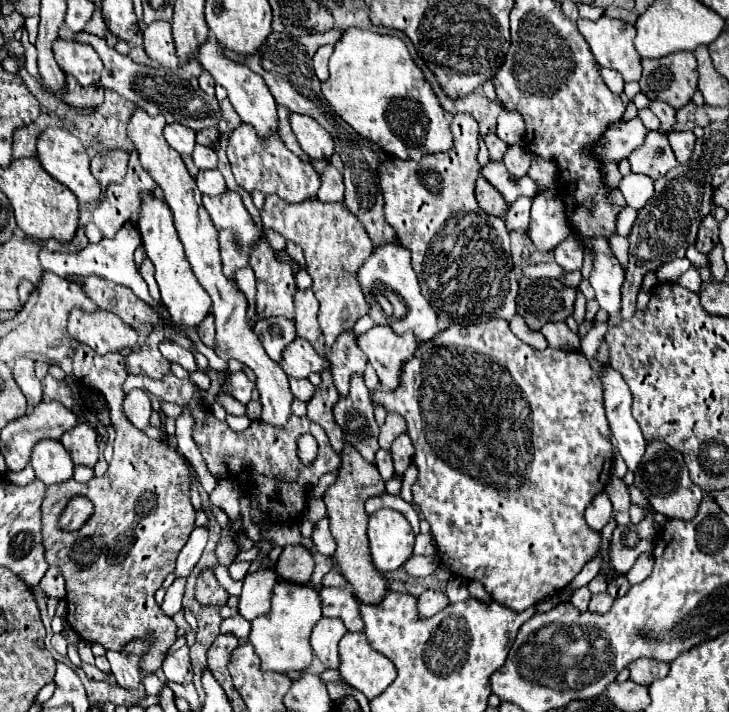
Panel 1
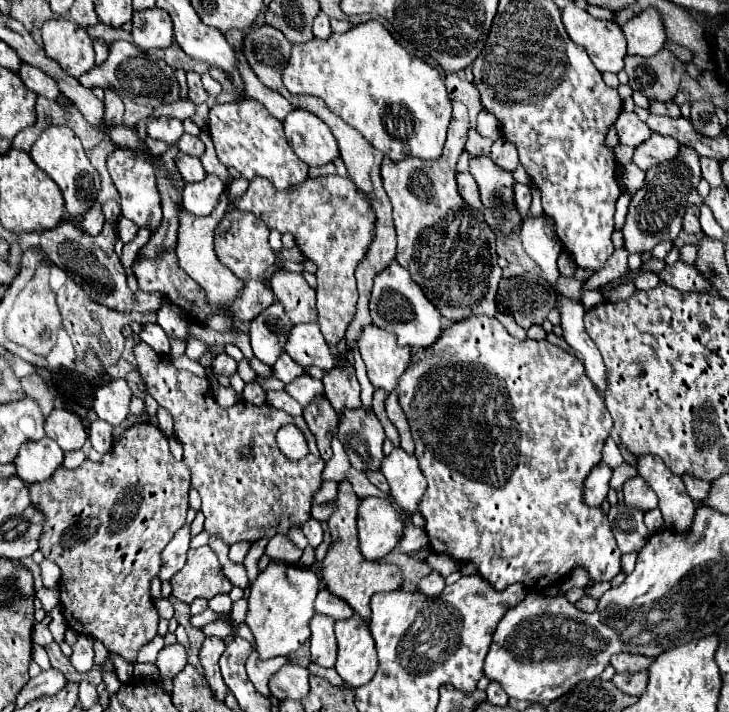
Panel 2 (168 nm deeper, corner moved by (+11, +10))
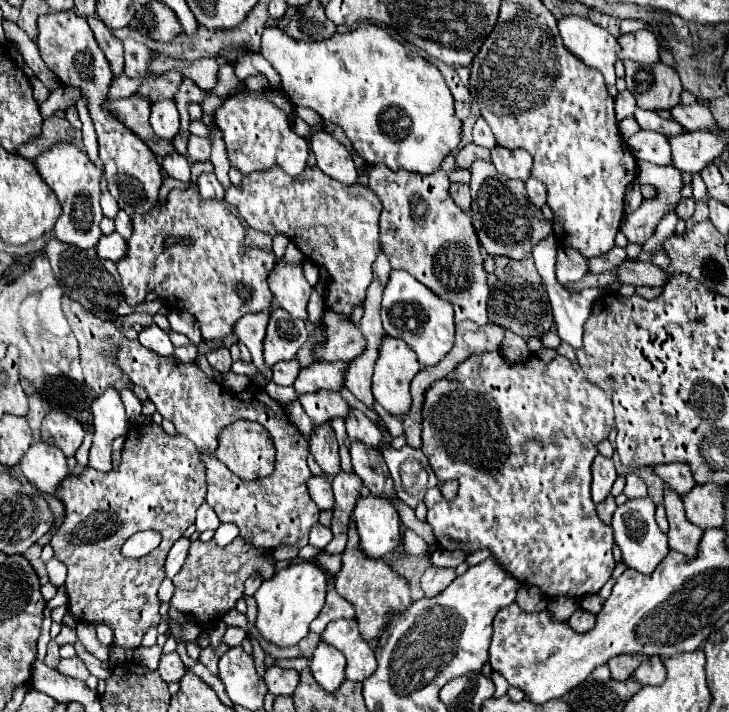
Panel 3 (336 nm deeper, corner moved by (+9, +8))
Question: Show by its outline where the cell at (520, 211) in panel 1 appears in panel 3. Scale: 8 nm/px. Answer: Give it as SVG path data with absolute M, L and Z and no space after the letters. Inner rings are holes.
M529 178L527 182L525 182L525 188L527 188L527 198L535 204L535 206L543 206L545 204L545 188L543 188L543 184L539 184L539 180L535 180L535 178Z

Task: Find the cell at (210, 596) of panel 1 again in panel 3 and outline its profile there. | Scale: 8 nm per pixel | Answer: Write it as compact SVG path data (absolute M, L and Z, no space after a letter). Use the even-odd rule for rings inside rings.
M235 538L225 548L219 548L213 540L209 542L195 540L191 542L183 568L173 578L175 594L169 604L201 624L211 624L219 620L227 610L235 608L235 602L243 598L243 582L253 572L259 572L263 578L273 576L273 558L269 550L255 548L247 544L243 538Z

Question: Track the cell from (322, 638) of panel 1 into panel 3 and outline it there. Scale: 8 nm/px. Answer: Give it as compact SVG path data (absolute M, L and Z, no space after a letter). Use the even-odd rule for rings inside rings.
M319 640L309 668L319 686L327 692L337 690L345 680L345 656L337 648L331 648L331 644L327 644L325 640Z

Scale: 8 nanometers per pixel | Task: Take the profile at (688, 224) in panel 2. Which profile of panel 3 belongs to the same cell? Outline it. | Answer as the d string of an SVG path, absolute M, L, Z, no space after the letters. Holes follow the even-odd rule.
M683 198L679 202L679 206L675 208L675 214L681 218L681 220L689 220L695 212L695 200L693 198Z

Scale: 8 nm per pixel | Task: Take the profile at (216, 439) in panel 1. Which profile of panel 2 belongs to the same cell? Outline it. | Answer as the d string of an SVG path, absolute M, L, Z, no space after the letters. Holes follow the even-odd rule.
M145 342L135 344L133 354L137 360L137 372L147 384L149 394L157 400L159 406L167 408L175 420L175 434L179 442L183 444L183 462L191 470L193 488L203 498L201 512L205 514L205 530L209 534L217 534L225 544L235 544L243 540L257 542L261 538L273 538L275 534L287 536L293 526L301 528L301 524L305 524L311 518L309 510L313 504L313 496L321 486L321 472L323 472L325 462L319 456L319 450L303 418L293 418L285 414L283 410L277 410L269 404L255 406L255 404L247 404L245 400L237 402L231 408L221 408L215 402L213 394L209 392L207 378L199 378L187 370L177 370L169 356L159 356L151 346L145 346ZM285 424L295 424L303 432L309 446L309 454L305 458L289 460L279 450L276 434L277 430ZM245 446L253 450L253 458L249 460L239 458L239 450Z

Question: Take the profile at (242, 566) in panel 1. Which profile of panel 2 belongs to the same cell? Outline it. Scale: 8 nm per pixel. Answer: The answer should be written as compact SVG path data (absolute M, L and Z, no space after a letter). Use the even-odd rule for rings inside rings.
M239 542L230 546L229 558L237 564L243 564L243 561L251 547L249 542Z

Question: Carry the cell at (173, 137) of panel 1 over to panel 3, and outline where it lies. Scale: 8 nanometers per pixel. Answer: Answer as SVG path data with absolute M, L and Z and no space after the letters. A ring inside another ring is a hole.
M161 100L151 106L151 128L163 140L173 140L179 132L179 112L173 100Z

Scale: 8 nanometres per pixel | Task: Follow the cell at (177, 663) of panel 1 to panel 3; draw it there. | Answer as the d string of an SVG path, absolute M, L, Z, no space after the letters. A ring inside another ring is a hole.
M177 652L163 654L159 660L159 674L165 682L179 682L185 674L185 664L181 662L181 656Z

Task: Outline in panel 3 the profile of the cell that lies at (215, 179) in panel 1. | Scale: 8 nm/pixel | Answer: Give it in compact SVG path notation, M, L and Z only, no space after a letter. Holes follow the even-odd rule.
M169 154L161 160L163 164L163 170L175 178L175 180L181 180L181 182L191 182L191 164L185 156L181 154Z

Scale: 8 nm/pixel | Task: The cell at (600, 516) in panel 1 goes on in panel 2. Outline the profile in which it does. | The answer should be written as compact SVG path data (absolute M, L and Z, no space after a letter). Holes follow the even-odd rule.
M597 464L595 470L585 480L585 504L589 506L601 506L609 492L609 480L613 470L607 464Z

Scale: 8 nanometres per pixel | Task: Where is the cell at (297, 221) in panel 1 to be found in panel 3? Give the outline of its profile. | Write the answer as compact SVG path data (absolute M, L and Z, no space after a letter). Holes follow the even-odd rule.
M307 166L305 172L297 178L287 176L279 168L265 170L265 172L251 172L243 176L241 186L231 186L225 192L225 200L233 204L239 210L239 216L255 230L265 232L269 236L283 234L291 238L291 242L305 254L307 260L325 266L329 272L329 284L327 284L327 296L325 306L331 312L337 312L341 316L351 316L355 306L363 304L365 290L371 284L371 264L377 258L379 252L379 196L371 192L363 184L341 184L337 180L331 180L329 176L323 176L319 168Z

